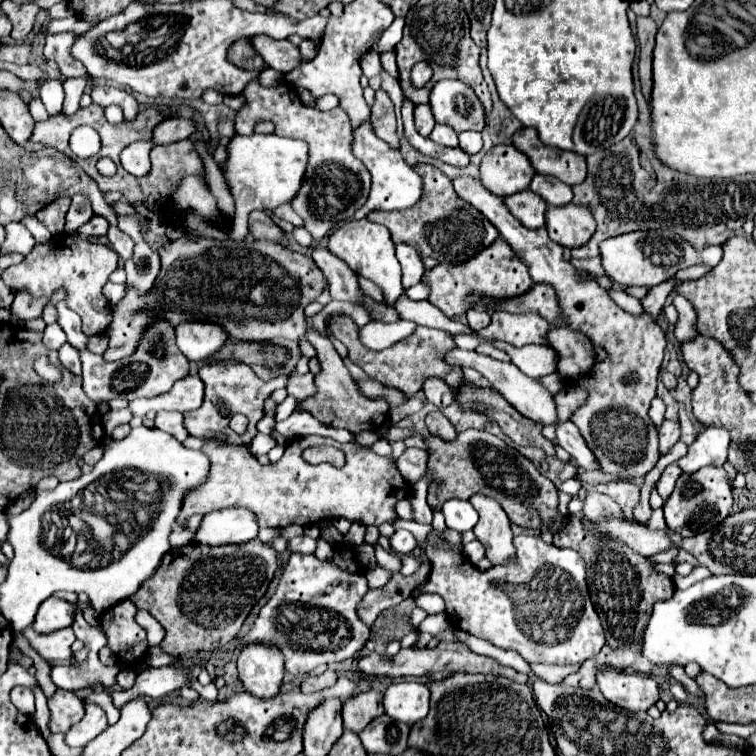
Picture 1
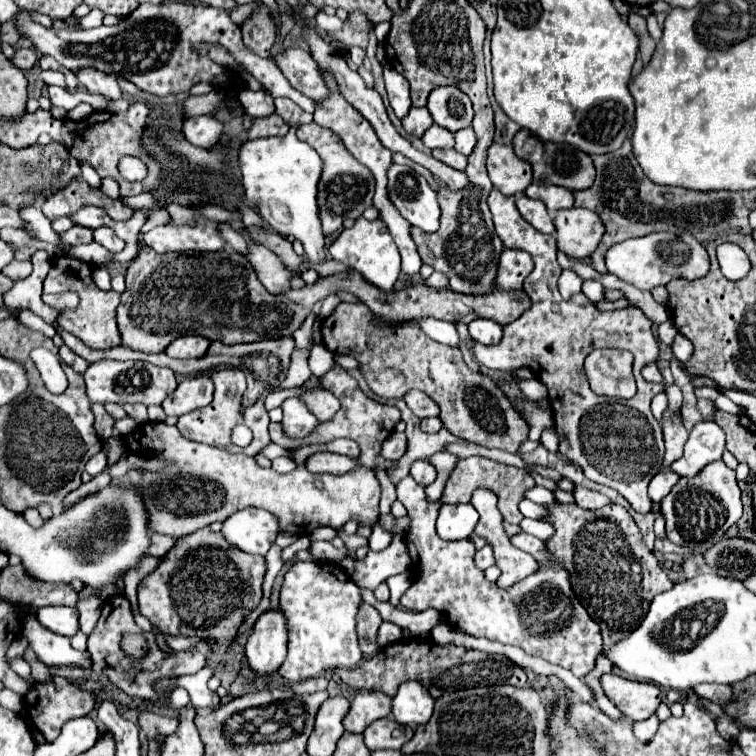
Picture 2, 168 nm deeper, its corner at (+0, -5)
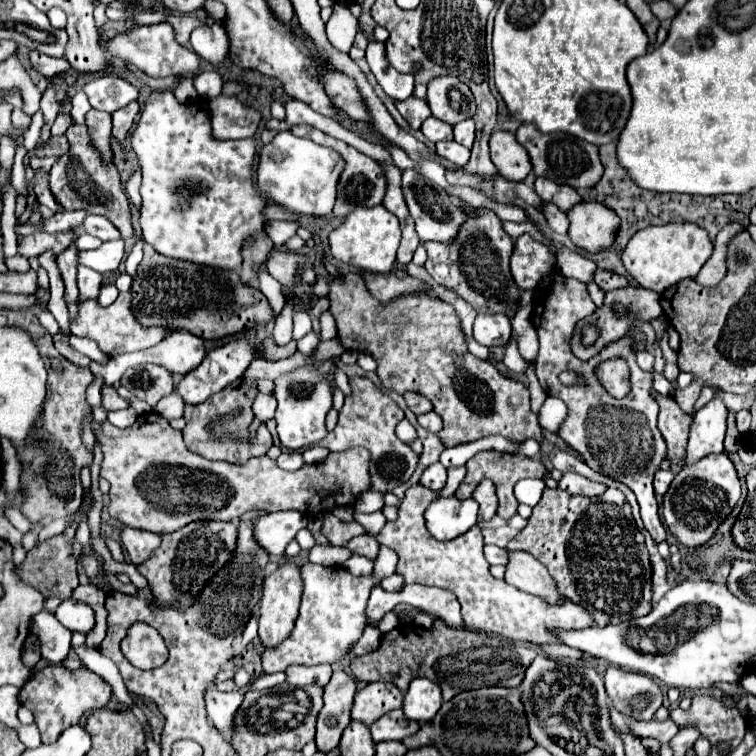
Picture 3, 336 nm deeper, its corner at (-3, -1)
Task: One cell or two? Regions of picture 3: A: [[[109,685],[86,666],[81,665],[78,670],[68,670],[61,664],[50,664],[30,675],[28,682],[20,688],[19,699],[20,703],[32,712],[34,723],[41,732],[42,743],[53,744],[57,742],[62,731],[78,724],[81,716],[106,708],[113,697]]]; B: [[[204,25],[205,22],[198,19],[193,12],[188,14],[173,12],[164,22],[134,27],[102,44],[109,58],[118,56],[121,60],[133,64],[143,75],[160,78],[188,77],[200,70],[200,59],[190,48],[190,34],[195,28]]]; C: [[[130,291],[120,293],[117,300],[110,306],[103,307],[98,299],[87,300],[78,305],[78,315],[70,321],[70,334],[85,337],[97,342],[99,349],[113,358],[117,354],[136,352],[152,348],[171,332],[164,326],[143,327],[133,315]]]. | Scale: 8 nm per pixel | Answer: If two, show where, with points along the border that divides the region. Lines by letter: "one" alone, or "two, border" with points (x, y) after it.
A: one
B: two, border (165, 21), (173, 28), (174, 39), (189, 48)
C: one

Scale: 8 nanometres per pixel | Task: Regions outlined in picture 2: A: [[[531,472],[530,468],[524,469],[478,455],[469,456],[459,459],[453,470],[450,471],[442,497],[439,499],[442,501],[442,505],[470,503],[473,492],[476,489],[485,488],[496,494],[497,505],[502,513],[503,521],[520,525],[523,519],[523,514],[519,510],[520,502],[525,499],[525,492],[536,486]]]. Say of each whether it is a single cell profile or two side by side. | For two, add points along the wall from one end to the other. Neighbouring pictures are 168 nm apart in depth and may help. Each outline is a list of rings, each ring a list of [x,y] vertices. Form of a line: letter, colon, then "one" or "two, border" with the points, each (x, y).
A: one

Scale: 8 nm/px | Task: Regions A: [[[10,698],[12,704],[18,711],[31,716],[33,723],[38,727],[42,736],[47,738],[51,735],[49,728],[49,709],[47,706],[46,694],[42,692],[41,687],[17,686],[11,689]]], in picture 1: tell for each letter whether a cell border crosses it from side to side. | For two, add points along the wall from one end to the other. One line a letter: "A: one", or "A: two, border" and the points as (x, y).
A: two, border (31, 690), (34, 698), (34, 711), (30, 715)

